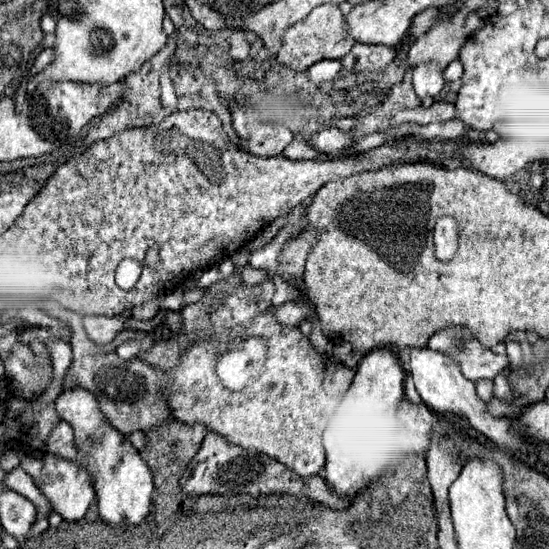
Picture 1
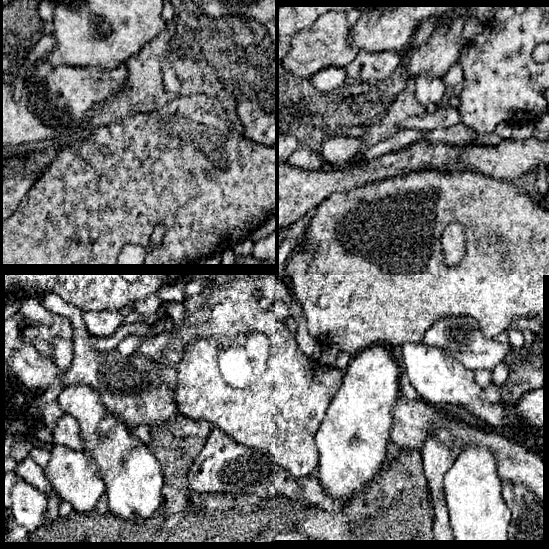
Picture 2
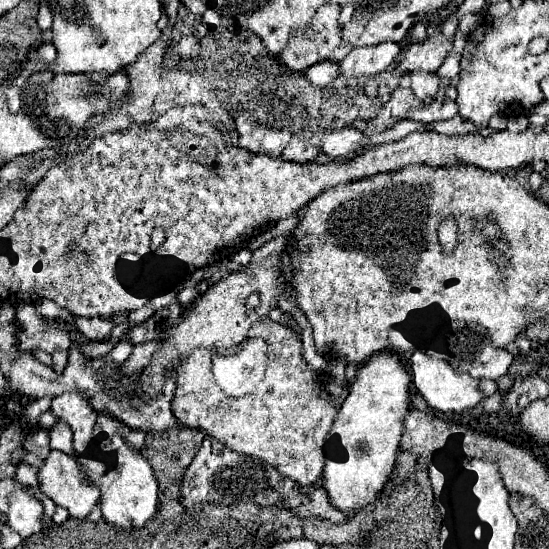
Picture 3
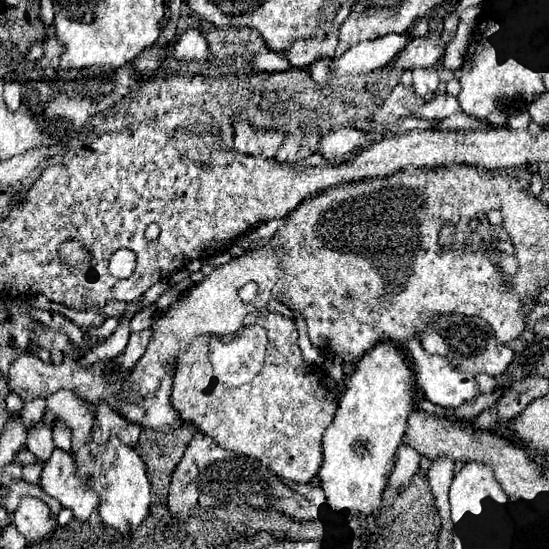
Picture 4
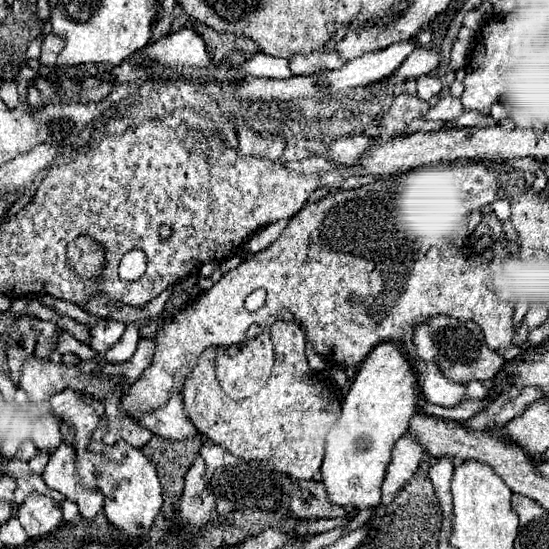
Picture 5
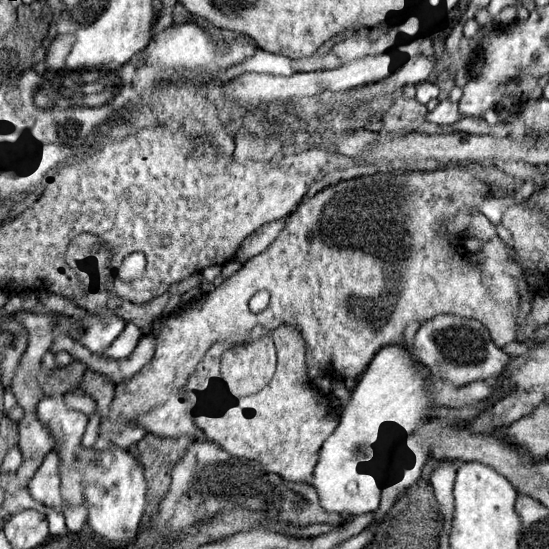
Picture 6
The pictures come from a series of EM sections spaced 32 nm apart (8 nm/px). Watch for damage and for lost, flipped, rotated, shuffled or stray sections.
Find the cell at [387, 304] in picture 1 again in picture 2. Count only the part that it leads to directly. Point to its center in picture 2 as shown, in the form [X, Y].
[366, 275]

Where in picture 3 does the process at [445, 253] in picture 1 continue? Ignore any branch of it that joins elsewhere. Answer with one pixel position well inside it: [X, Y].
[448, 231]

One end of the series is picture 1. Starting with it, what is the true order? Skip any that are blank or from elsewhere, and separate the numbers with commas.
1, 2, 3, 4, 5, 6

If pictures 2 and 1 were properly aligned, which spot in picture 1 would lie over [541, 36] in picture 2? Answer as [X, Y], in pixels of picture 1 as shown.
[544, 31]

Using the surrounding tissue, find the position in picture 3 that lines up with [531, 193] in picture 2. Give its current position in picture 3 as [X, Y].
[527, 186]

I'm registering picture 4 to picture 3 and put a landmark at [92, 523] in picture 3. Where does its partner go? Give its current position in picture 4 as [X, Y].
[93, 525]

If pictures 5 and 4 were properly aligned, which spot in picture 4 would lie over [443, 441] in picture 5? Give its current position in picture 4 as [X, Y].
[444, 443]

